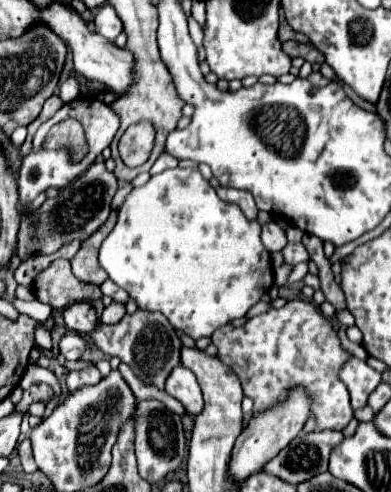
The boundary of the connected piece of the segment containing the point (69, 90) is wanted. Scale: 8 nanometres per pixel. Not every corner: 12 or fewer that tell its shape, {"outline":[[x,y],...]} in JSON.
{"outline":[[67,78],[59,92],[63,102],[79,96],[77,78]]}

